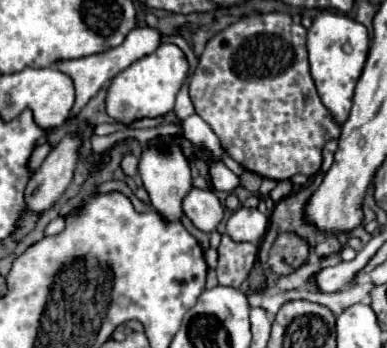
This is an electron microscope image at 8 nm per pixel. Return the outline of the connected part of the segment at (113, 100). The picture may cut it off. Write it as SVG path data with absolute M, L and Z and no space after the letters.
M161 43L153 53L141 57L113 77L107 89L107 113L123 123L139 117L157 117L173 109L177 91L183 87L189 75L189 63L185 53L173 43Z

